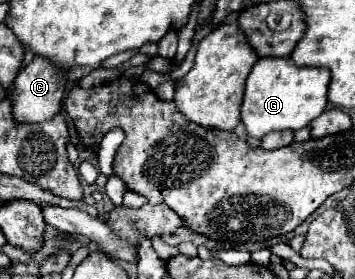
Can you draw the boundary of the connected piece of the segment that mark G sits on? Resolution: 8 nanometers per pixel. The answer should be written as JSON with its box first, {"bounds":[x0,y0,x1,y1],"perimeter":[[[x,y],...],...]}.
{"bounds":[240,57,330,139],"perimeter":[[[260,57],[248,79],[240,105],[240,121],[250,137],[262,139],[270,131],[298,131],[310,125],[326,109],[326,91],[330,83],[328,69],[296,67],[290,57]]]}

